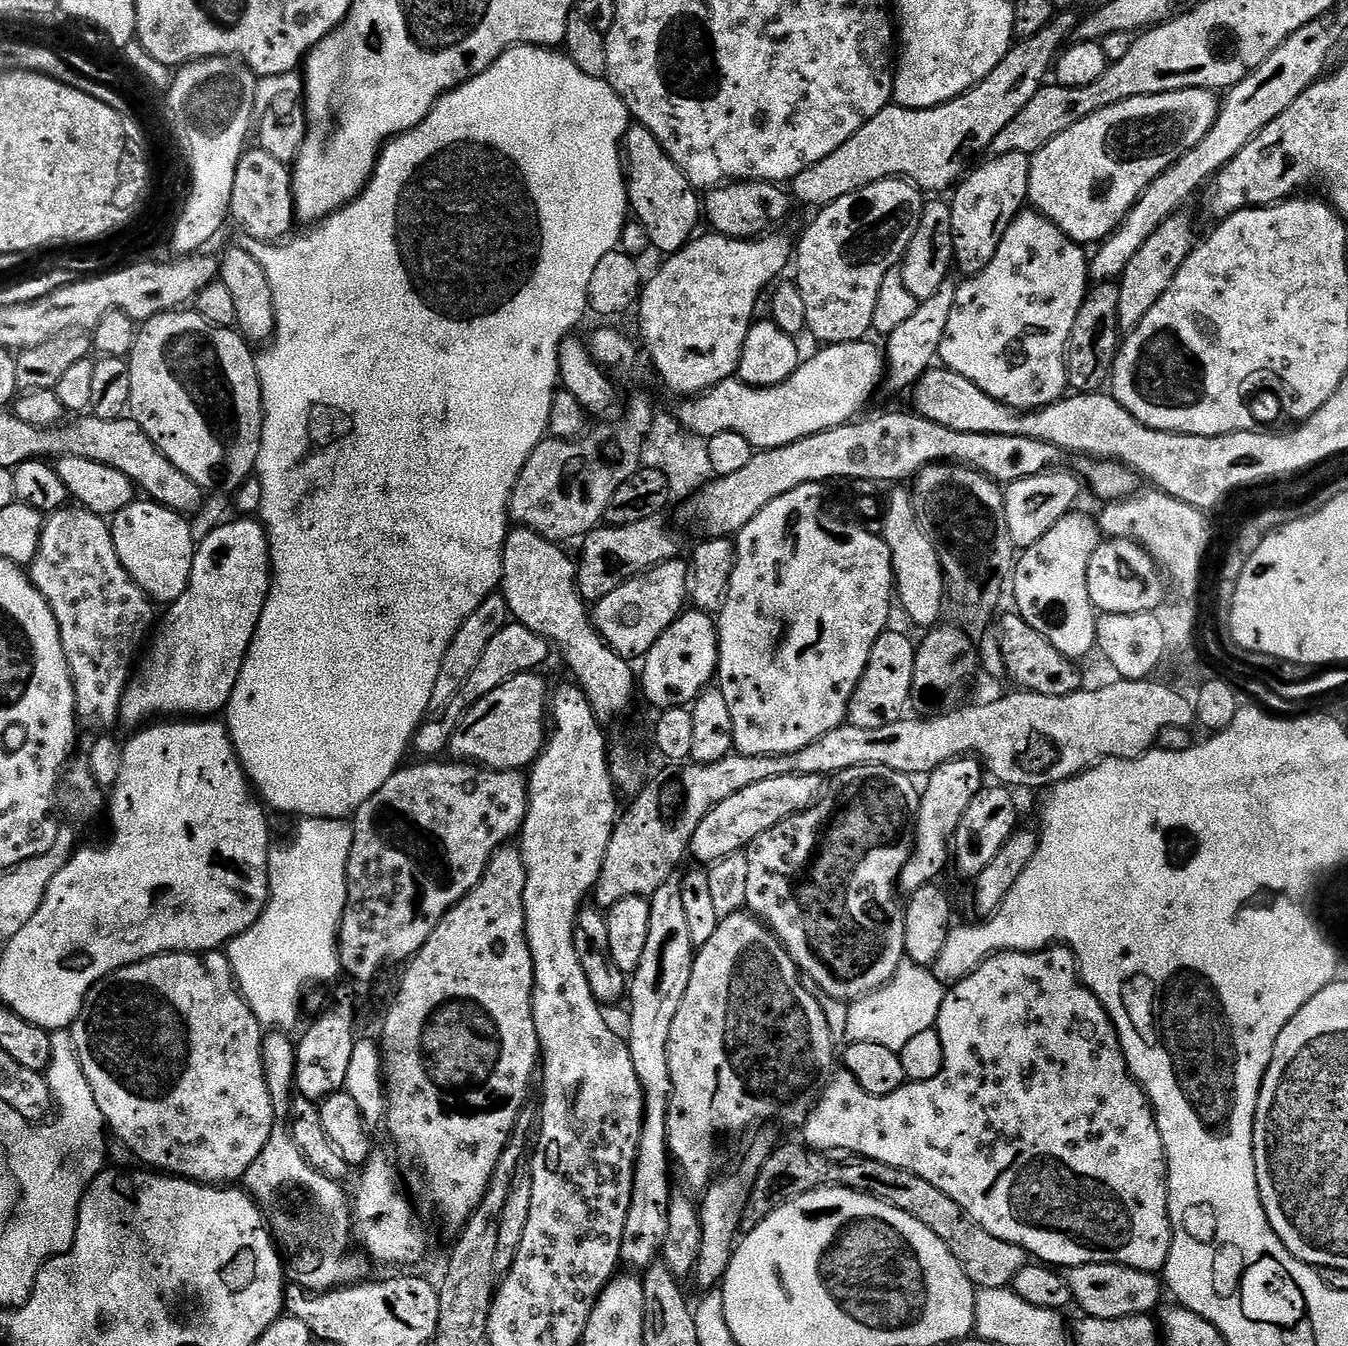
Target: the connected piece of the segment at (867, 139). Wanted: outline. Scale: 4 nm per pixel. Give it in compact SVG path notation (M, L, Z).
M1061 11L1052 19L1050 26L1046 26L1046 30L1029 40L1020 40L985 80L945 104L933 108L903 108L895 102L889 104L874 118L870 118L870 122L866 122L866 126L862 126L862 130L858 130L850 142L842 142L834 154L822 158L822 162L814 162L814 166L802 170L802 174L791 181L790 188L795 199L799 203L801 200L804 204L815 206L833 204L838 202L838 198L846 198L846 194L854 194L879 180L893 178L903 178L924 190L933 188L936 194L940 194L943 188L951 189L969 171L973 163L971 160L979 152L987 153L994 138L998 138L998 134L1002 134L1002 130L1006 130L1014 118L1018 118L1018 110L1022 110L1022 106L1026 106L1026 102L1030 102L1030 98L1034 98L1034 94L1044 87L1062 49L1069 43L1077 27L1078 17L1072 12Z

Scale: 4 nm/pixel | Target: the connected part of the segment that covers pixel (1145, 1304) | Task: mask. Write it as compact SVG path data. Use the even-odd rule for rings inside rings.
M1079 1264L1071 1269L1070 1283L1075 1303L1080 1303L1081 1313L1096 1316L1099 1320L1122 1318L1123 1316L1147 1316L1155 1313L1160 1304L1160 1280L1155 1271L1133 1268L1126 1264Z

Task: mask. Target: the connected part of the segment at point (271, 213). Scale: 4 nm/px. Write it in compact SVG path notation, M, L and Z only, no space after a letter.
M259 146L245 151L244 157L240 160L240 165L236 167L230 216L233 221L236 219L256 240L268 240L264 242L283 241L285 239L283 236L291 230L292 223L297 223L298 220L297 200L292 193L292 172L289 165L283 164L278 158L274 158L274 154L265 152Z

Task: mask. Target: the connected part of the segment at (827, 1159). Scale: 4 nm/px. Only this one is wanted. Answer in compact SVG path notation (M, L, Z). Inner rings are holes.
M784 1144L781 1148L772 1148L768 1153L768 1158L763 1166L755 1173L750 1184L750 1208L757 1212L757 1217L763 1218L771 1214L776 1208L783 1206L785 1200L793 1200L802 1194L810 1194L819 1188L852 1188L856 1192L869 1192L872 1196L884 1200L888 1204L893 1204L895 1208L900 1208L904 1212L909 1212L923 1227L929 1228L934 1235L940 1237L945 1244L951 1248L952 1253L960 1257L968 1277L972 1283L985 1288L1007 1288L1011 1285L1015 1276L1014 1270L1022 1271L1030 1264L1030 1253L1021 1244L1011 1244L994 1234L990 1234L980 1227L975 1220L969 1218L964 1209L960 1206L960 1201L952 1200L940 1188L935 1188L926 1178L914 1174L905 1168L895 1168L881 1160L869 1160L855 1152L847 1152L841 1148L831 1150L821 1150L811 1146L795 1148L792 1144Z

